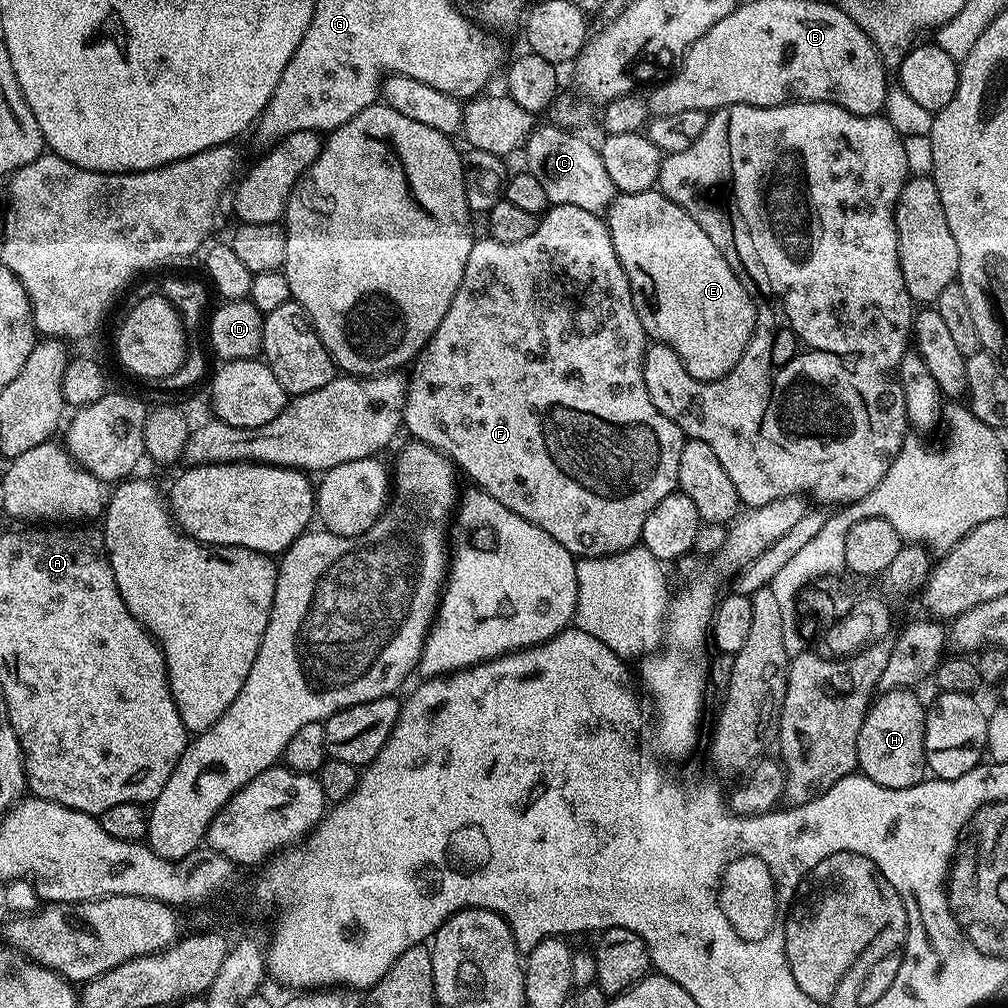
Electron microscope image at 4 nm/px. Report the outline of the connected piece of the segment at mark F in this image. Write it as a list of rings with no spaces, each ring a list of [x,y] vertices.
[[[553,204],[547,212],[539,217],[534,234],[530,234],[530,238],[524,239],[523,242],[510,242],[507,244],[506,242],[494,242],[487,239],[473,243],[470,258],[466,258],[466,270],[462,274],[462,282],[450,302],[450,310],[446,310],[438,330],[434,330],[434,334],[428,340],[428,345],[424,347],[424,351],[416,357],[411,365],[412,376],[410,375],[407,379],[408,394],[404,399],[403,427],[406,432],[408,428],[409,434],[412,435],[409,437],[412,437],[415,441],[429,444],[432,448],[437,448],[439,452],[443,452],[449,460],[459,466],[463,475],[465,472],[476,483],[474,485],[479,491],[490,494],[498,502],[502,502],[502,506],[506,506],[510,510],[514,510],[514,514],[526,518],[526,522],[546,530],[546,534],[550,534],[550,538],[562,542],[562,546],[566,546],[566,550],[570,550],[573,556],[587,558],[589,556],[612,556],[615,552],[625,552],[627,548],[637,547],[641,543],[640,535],[642,534],[642,528],[646,526],[646,518],[650,514],[650,510],[654,510],[654,506],[658,506],[658,502],[662,502],[662,498],[666,498],[671,492],[677,491],[678,462],[682,462],[682,450],[686,439],[684,431],[674,422],[670,422],[670,418],[666,418],[666,414],[662,414],[658,410],[658,406],[654,406],[654,402],[650,402],[650,390],[646,390],[646,382],[644,381],[645,347],[644,327],[636,313],[636,307],[632,301],[630,282],[626,278],[626,270],[614,250],[614,242],[612,241],[612,235],[608,232],[607,223],[597,213],[590,210],[581,210],[579,206]]]

